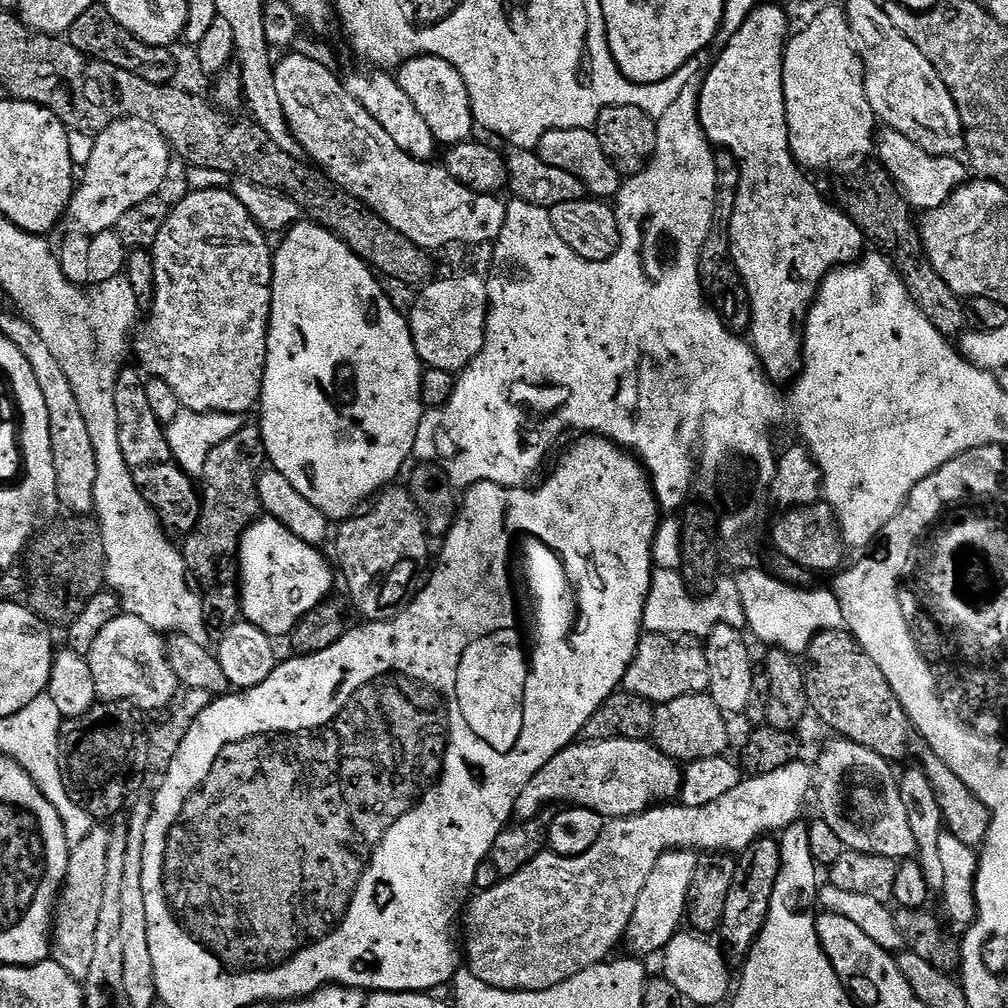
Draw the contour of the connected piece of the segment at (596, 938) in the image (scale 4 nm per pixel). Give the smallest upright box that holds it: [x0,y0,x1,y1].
[466,762,814,992]

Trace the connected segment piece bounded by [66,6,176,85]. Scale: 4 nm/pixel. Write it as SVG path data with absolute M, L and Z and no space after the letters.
M103 6L86 10L72 29L66 33L66 38L77 50L86 57L102 62L110 62L110 66L118 66L118 70L130 70L138 78L155 84L171 85L176 76L176 56L171 47L159 48L142 42L130 30L123 28L114 18L110 18Z

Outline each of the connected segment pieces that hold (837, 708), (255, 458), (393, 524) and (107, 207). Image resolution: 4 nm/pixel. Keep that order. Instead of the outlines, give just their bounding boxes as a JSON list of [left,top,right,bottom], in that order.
[[804,628,914,762],[182,426,266,586],[334,487,430,622],[66,120,170,237]]

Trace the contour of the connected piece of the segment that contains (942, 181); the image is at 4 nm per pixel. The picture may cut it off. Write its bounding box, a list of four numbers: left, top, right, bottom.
[878,130,970,213]

